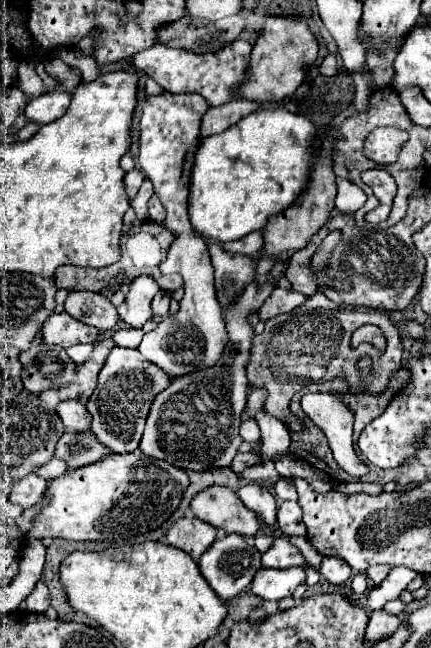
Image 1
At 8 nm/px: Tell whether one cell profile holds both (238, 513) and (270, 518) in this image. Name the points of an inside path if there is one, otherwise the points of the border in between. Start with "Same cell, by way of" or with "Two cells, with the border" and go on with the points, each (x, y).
Two cells, with the border (236, 492), (244, 506), (259, 515), (262, 526)

